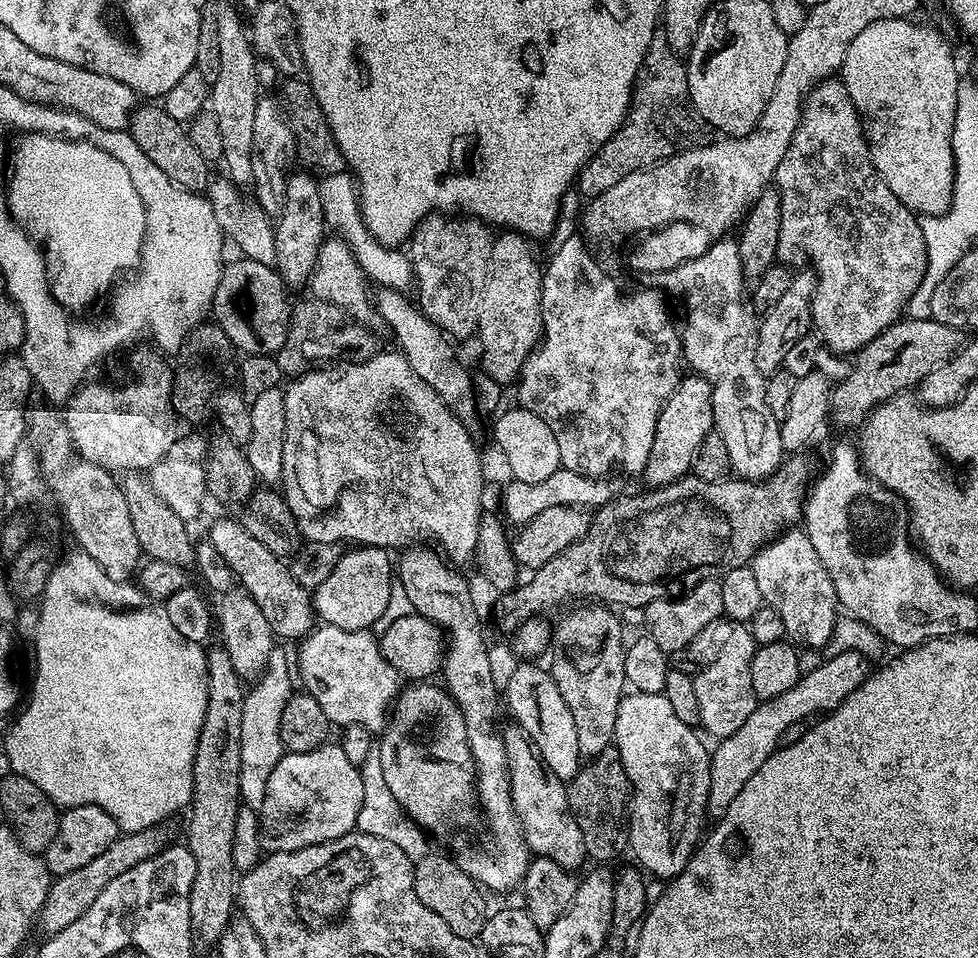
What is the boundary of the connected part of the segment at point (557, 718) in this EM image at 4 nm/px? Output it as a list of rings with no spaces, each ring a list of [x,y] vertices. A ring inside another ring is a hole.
[[[521,662],[518,670],[510,678],[506,689],[506,708],[512,711],[517,725],[523,728],[532,741],[544,766],[549,768],[559,780],[569,781],[582,767],[582,757],[578,750],[578,730],[574,718],[558,694],[558,686],[552,680],[551,671],[539,668],[536,662]]]

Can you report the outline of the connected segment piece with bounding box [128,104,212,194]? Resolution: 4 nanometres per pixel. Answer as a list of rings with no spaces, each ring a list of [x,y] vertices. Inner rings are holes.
[[[139,105],[131,116],[128,133],[138,148],[150,159],[150,162],[163,170],[169,180],[179,188],[198,194],[205,191],[211,183],[212,174],[208,170],[209,161],[199,154],[194,144],[190,142],[183,123],[170,117],[170,114],[166,114],[161,105]]]

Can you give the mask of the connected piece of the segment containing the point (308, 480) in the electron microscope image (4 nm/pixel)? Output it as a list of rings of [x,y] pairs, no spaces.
[[[377,351],[368,360],[352,362],[339,372],[336,366],[324,366],[319,370],[305,372],[295,377],[292,385],[284,388],[286,406],[286,434],[282,446],[282,495],[296,519],[301,537],[314,543],[332,543],[341,546],[361,546],[400,550],[405,546],[416,546],[421,542],[431,542],[453,565],[461,566],[473,559],[478,542],[478,526],[482,509],[480,499],[484,496],[484,468],[480,465],[480,452],[468,433],[469,425],[461,420],[452,409],[438,398],[438,394],[414,372],[408,359],[399,351]]]

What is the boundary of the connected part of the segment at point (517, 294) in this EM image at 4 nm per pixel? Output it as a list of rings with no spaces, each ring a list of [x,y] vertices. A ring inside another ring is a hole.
[[[504,230],[493,241],[485,296],[477,328],[480,352],[484,355],[487,375],[497,385],[505,386],[517,379],[526,358],[539,345],[544,329],[541,314],[541,278],[543,269],[530,246],[531,241],[519,232]]]

